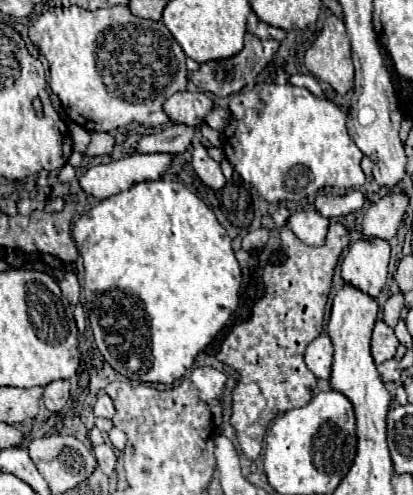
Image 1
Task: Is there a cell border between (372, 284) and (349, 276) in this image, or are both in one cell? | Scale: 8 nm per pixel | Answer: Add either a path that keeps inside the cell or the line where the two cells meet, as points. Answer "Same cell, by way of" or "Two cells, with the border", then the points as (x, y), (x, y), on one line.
Same cell, by way of (374, 277)

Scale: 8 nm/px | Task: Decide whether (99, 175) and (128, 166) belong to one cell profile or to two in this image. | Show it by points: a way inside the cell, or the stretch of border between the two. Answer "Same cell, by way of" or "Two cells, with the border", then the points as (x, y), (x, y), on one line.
Same cell, by way of (113, 173)

